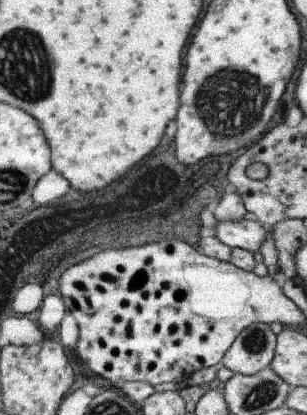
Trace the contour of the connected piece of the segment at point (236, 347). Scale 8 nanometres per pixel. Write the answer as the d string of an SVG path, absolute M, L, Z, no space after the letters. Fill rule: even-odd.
M253 323L242 329L222 355L220 365L235 375L253 375L269 366L275 349L275 334L268 325Z

